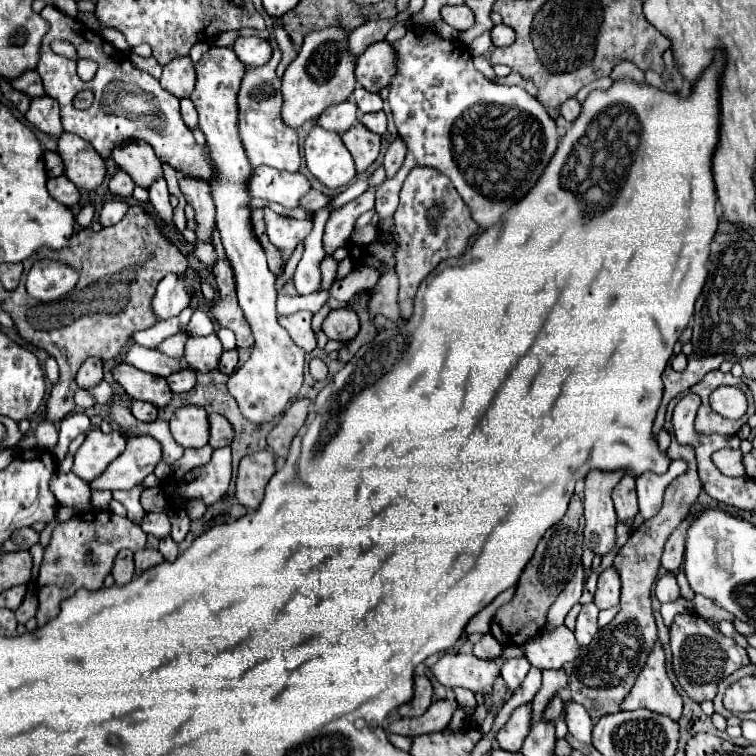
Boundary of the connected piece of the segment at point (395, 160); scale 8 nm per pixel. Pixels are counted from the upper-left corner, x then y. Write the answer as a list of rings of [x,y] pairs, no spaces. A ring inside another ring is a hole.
[[[396,137],[396,139],[392,141],[392,145],[388,147],[386,155],[384,155],[384,169],[386,169],[386,177],[392,177],[392,175],[400,169],[404,157],[406,157],[406,143],[402,141],[402,137]]]

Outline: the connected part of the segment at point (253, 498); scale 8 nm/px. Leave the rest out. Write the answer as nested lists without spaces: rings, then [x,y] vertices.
[[[256,451],[242,457],[236,477],[236,499],[246,509],[258,509],[264,489],[274,475],[274,455],[270,451]]]

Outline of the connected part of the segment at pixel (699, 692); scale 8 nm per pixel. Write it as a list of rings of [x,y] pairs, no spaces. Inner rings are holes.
[[[680,613],[674,617],[672,629],[670,629],[670,645],[672,645],[672,655],[674,655],[674,661],[672,661],[674,673],[680,685],[684,687],[684,691],[688,693],[688,697],[694,699],[696,703],[702,703],[706,699],[712,701],[720,679],[728,677],[742,665],[750,664],[746,649],[736,645],[734,639],[708,627],[708,623],[700,619],[696,613]],[[688,631],[690,631],[690,639],[686,635]]]

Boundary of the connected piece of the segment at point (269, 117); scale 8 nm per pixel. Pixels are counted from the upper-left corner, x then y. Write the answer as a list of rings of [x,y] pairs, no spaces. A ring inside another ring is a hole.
[[[276,47],[272,59],[266,65],[246,69],[246,75],[242,77],[242,85],[238,91],[238,131],[242,147],[252,167],[268,165],[282,171],[298,171],[300,153],[298,153],[296,129],[288,129],[288,125],[284,125],[284,121],[280,119],[282,93],[280,93],[280,79],[276,77],[276,65],[280,63],[280,59],[282,53]]]

